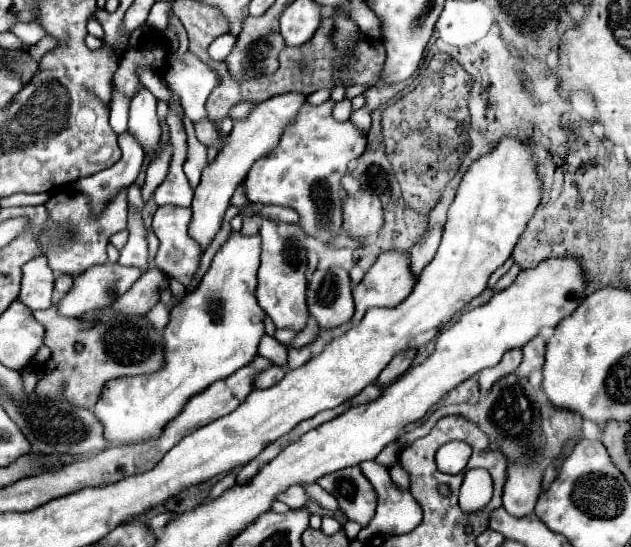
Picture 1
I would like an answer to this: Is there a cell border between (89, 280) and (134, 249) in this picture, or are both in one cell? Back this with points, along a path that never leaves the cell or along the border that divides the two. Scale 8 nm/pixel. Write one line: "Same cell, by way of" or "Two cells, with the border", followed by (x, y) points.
Two cells, with the border (118, 262), (120, 265), (123, 266), (139, 267), (141, 269), (141, 272)

